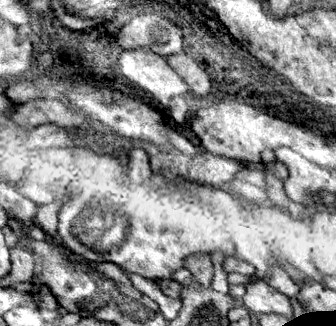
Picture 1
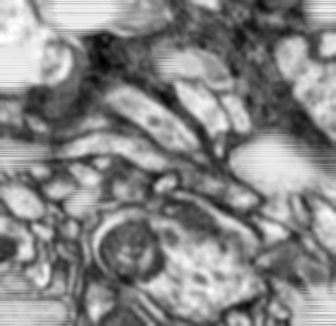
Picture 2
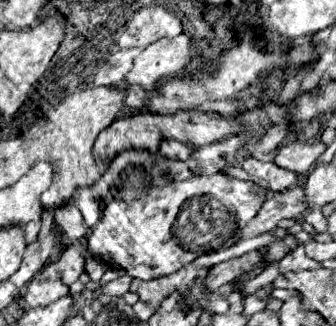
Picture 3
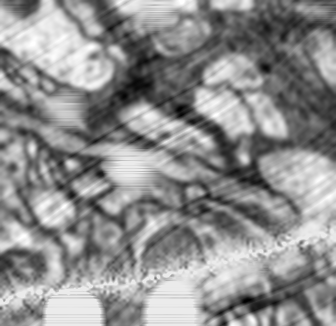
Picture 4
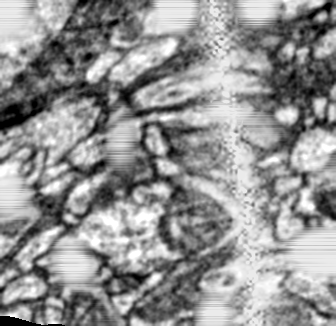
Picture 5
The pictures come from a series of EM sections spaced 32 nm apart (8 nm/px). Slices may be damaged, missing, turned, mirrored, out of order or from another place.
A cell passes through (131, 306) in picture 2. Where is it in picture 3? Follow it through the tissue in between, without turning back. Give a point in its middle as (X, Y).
(180, 314)

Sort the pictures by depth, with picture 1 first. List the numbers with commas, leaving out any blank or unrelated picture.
1, 5, 2, 4, 3

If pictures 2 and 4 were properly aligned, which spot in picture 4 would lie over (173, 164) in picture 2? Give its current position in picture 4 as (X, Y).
(194, 172)

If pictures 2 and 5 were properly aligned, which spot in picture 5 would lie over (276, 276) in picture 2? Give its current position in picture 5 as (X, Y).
(50, 229)

